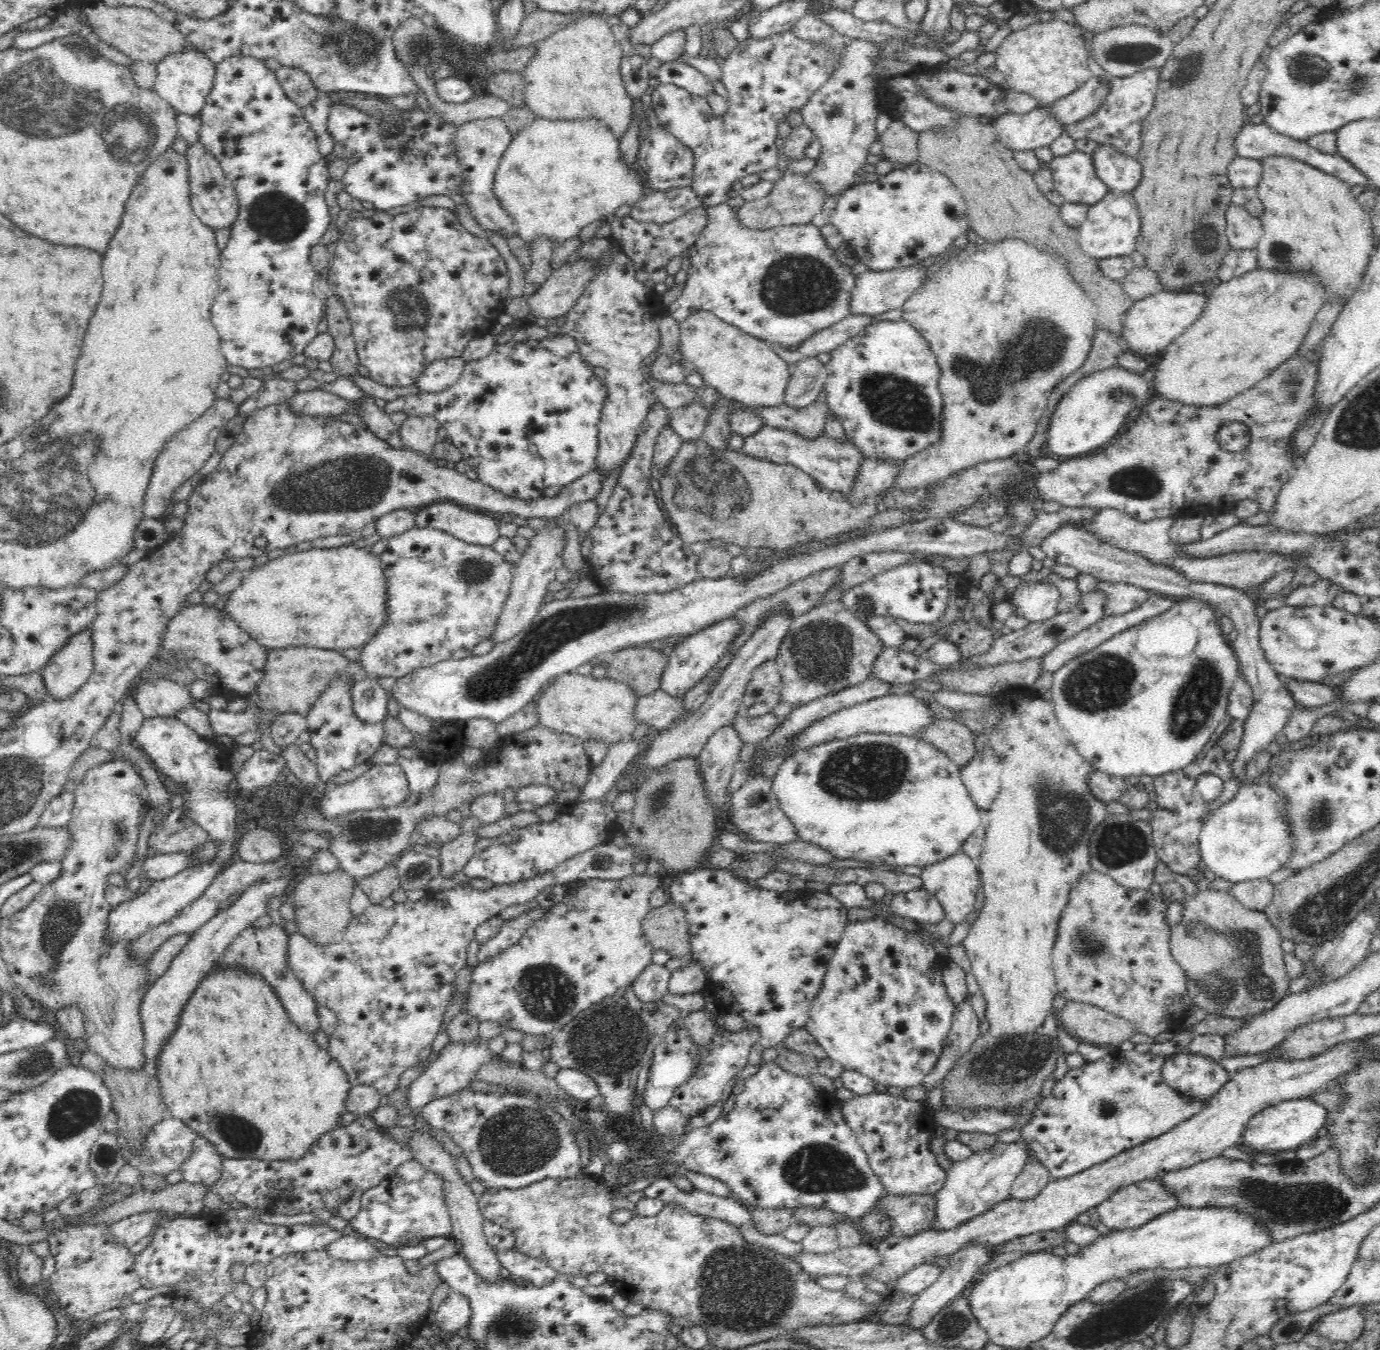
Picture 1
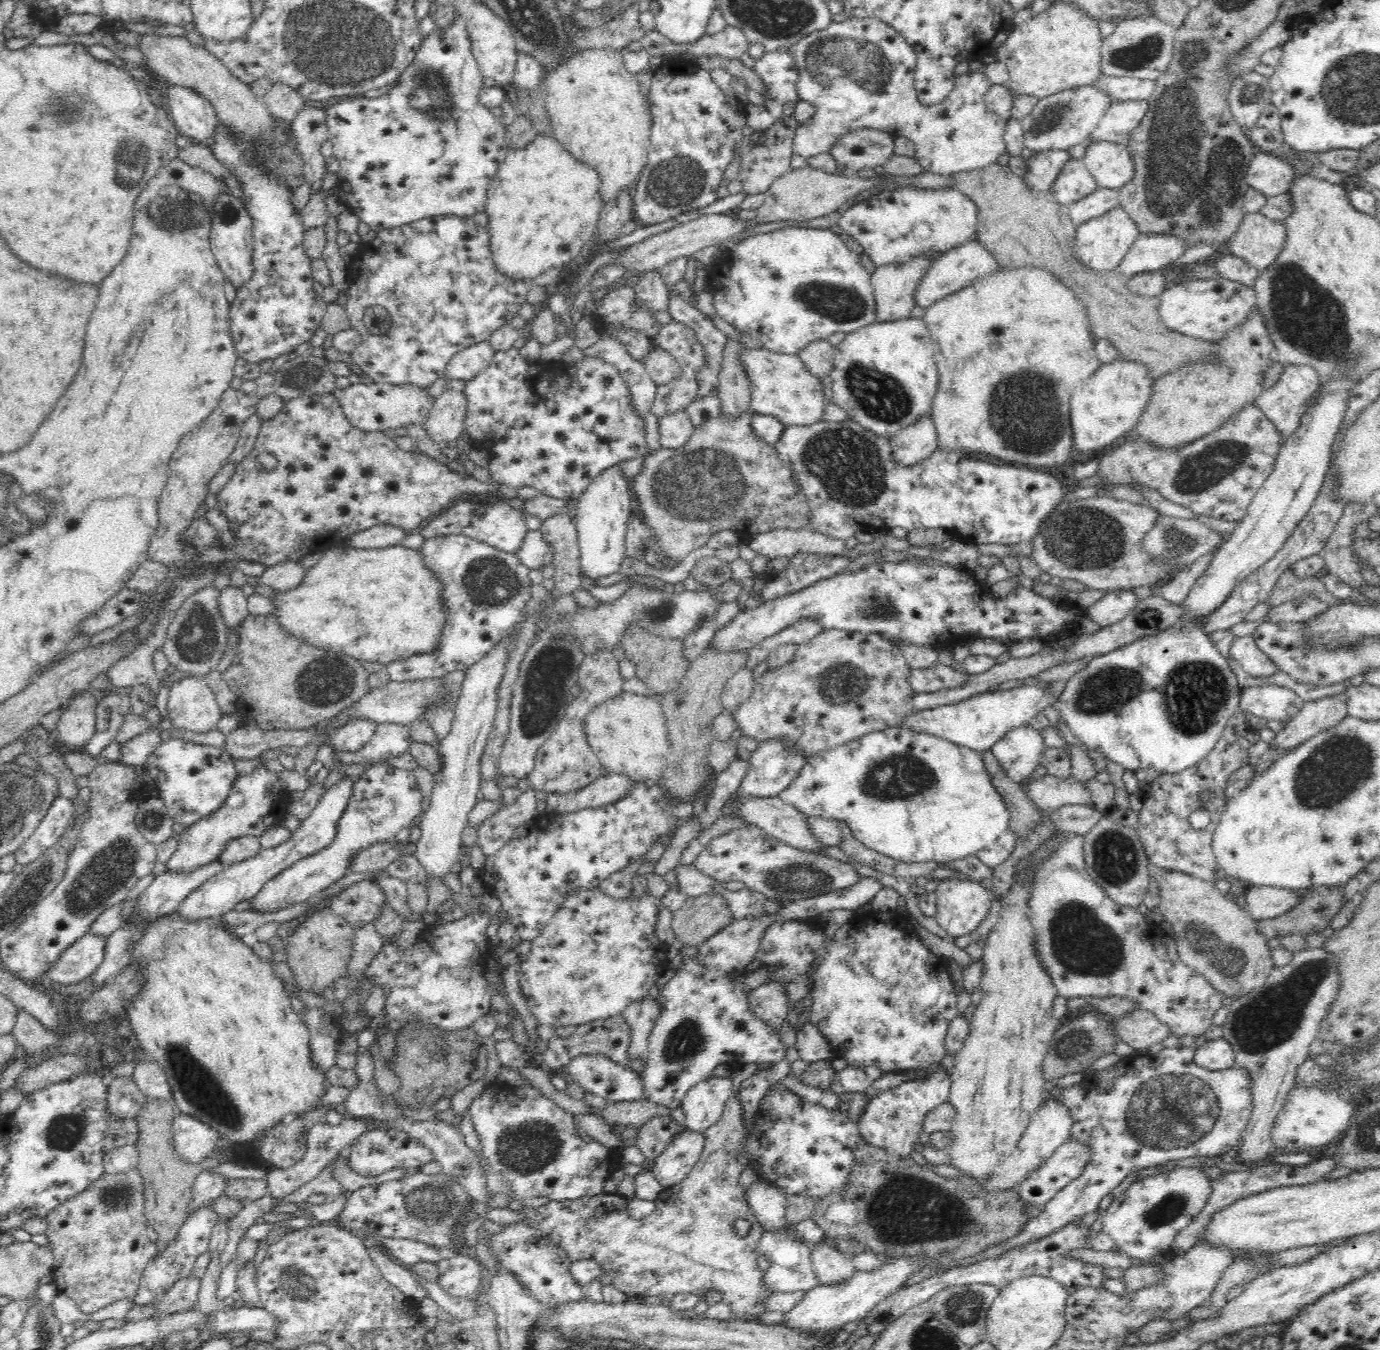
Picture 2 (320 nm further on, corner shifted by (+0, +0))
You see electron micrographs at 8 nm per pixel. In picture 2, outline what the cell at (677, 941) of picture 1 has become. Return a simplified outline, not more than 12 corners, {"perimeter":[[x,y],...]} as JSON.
{"perimeter":[[688,896],[677,945],[700,946],[735,920],[725,896]]}

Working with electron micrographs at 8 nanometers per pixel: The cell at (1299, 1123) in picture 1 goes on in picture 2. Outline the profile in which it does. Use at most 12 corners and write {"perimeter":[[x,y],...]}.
{"perimeter":[[1295,1086],[1271,1136],[1278,1153],[1338,1141],[1357,1105]]}

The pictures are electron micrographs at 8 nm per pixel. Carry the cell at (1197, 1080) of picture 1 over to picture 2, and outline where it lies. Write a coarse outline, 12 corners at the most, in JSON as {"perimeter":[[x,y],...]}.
{"perimeter":[[1224,1037],[1195,1048],[1194,1061],[1208,1070],[1235,1063],[1234,1049]]}

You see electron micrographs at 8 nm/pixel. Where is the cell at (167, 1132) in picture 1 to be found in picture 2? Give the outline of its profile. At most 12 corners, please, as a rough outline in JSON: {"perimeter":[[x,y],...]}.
{"perimeter":[[186,1113],[175,1115],[176,1152],[187,1163],[209,1158],[222,1140]]}

